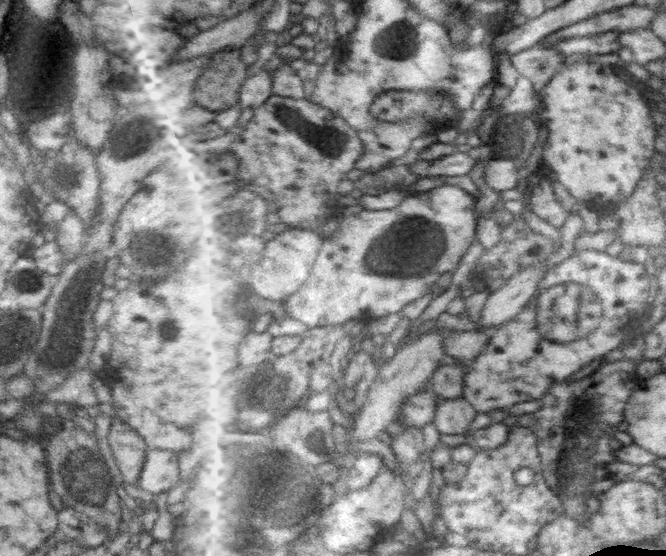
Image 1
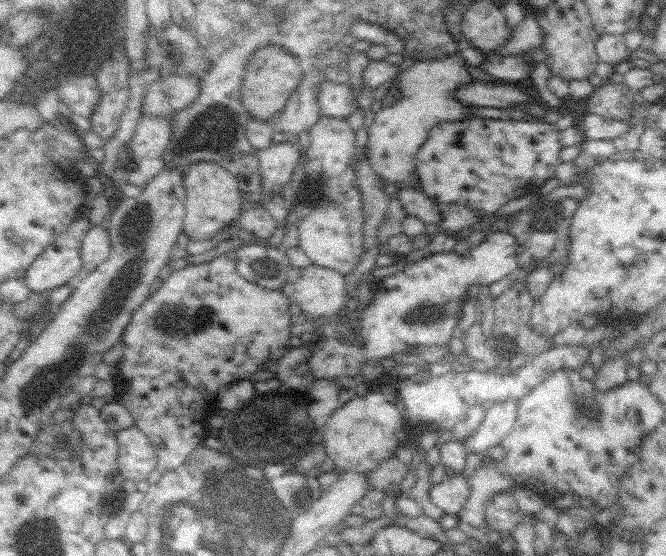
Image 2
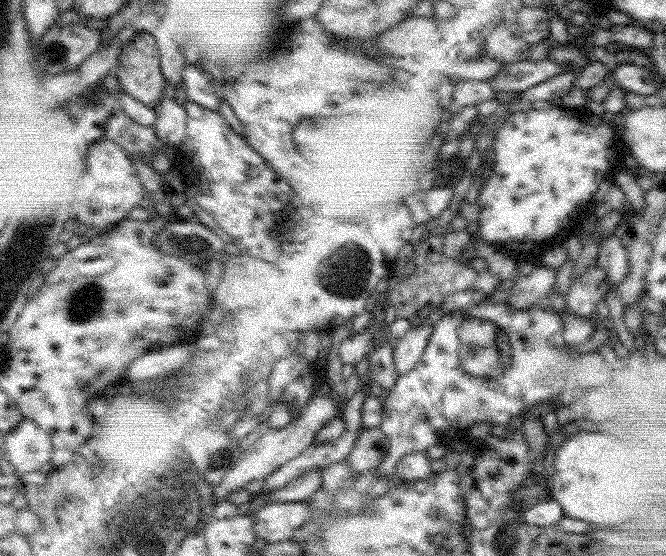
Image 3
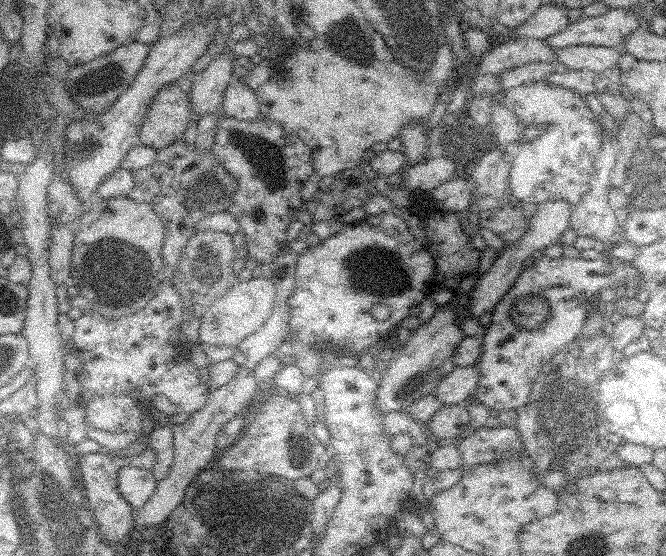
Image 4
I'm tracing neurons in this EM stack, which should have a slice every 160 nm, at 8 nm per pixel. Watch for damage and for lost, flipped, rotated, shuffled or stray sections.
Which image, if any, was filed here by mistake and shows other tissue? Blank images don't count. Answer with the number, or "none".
none

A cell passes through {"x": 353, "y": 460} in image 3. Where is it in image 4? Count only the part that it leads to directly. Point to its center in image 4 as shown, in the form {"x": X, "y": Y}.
{"x": 450, "y": 421}

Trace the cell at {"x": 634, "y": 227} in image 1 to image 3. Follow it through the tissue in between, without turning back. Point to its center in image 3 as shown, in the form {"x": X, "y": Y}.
{"x": 525, "y": 294}

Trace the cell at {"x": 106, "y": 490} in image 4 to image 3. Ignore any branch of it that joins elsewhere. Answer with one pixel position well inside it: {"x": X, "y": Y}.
{"x": 4, "y": 411}

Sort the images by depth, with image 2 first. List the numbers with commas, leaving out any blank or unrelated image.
2, 3, 1, 4

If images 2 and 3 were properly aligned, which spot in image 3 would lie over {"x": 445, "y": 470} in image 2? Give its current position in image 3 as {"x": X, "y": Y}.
{"x": 351, "y": 426}

